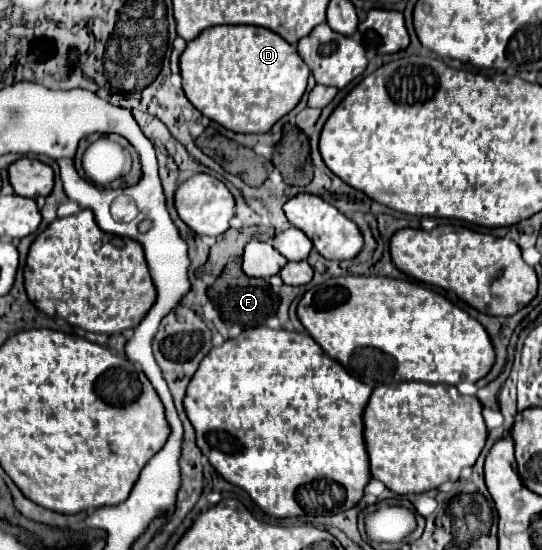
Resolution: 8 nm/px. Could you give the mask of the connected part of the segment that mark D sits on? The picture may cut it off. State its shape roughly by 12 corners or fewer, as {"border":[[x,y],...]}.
{"border":[[259,26],[187,42],[189,102],[263,134],[299,104],[309,68]]}

